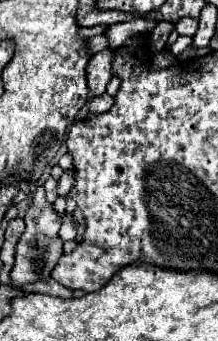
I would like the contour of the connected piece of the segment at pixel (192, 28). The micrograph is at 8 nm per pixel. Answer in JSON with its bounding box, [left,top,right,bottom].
[175,17,197,35]

